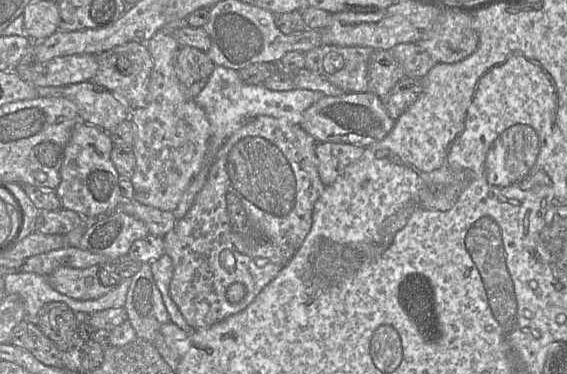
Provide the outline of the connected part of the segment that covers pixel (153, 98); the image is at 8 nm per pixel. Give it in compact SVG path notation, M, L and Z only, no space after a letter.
M174 20L163 26L147 41L153 60L146 106L131 109L129 120L137 126L132 147L136 166L131 182L135 200L163 211L173 212L184 192L199 173L208 147L210 124L205 111L184 94L175 72L175 60L180 45L173 33L185 24Z

